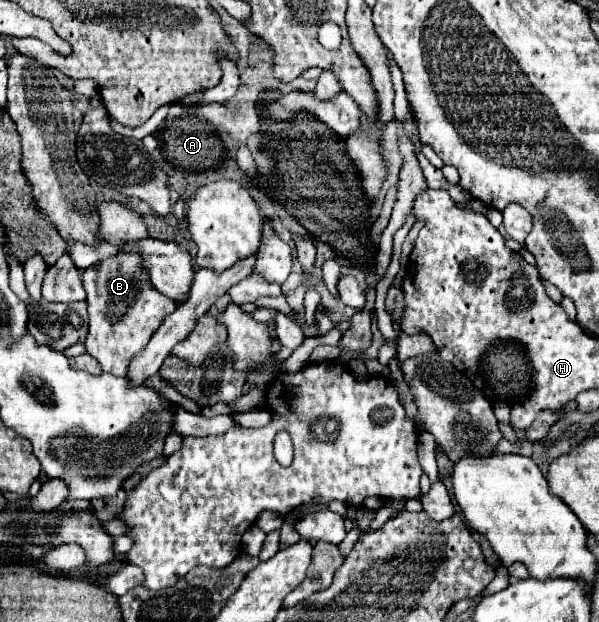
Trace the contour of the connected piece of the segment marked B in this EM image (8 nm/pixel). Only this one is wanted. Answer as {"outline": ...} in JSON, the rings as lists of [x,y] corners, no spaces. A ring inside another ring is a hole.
{"outline":[[[121,250],[119,254],[83,270],[81,278],[89,306],[87,352],[101,364],[103,372],[127,376],[129,362],[149,344],[157,326],[177,308],[177,304],[153,288],[149,270],[143,266],[143,256],[133,250]]]}

